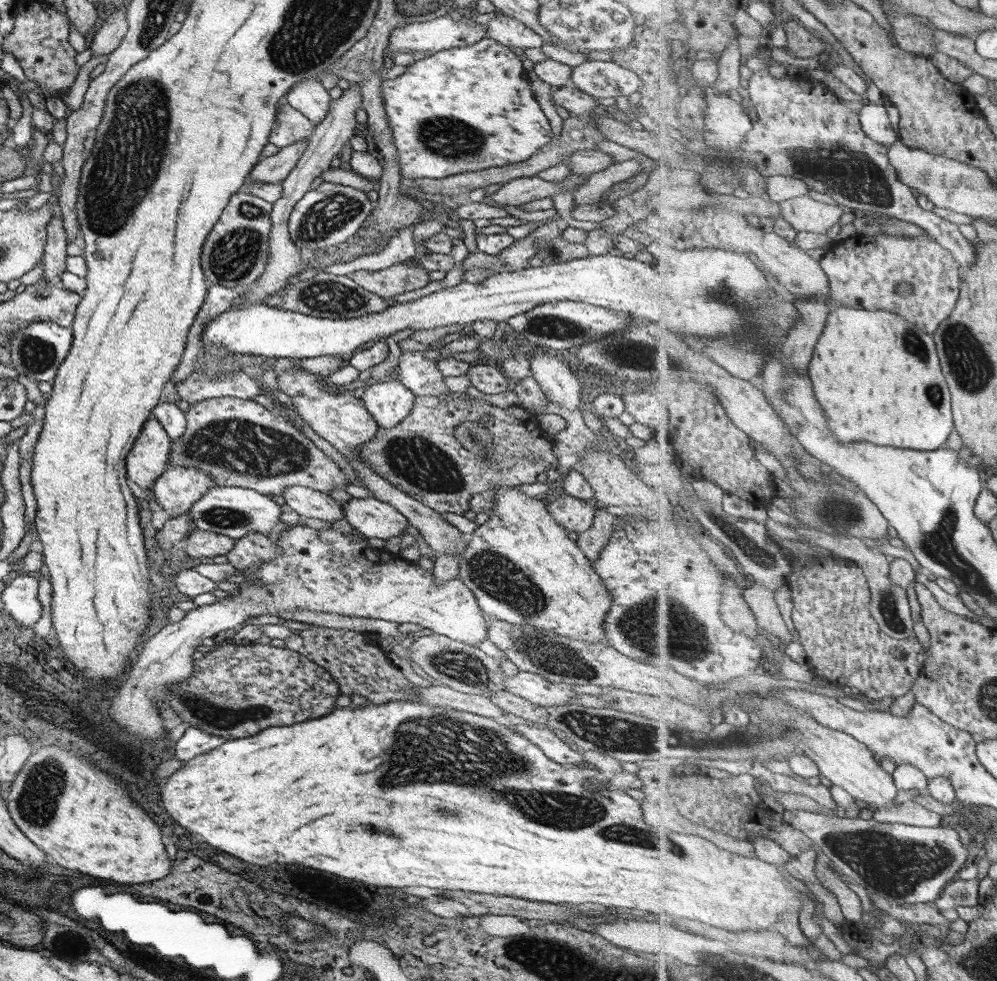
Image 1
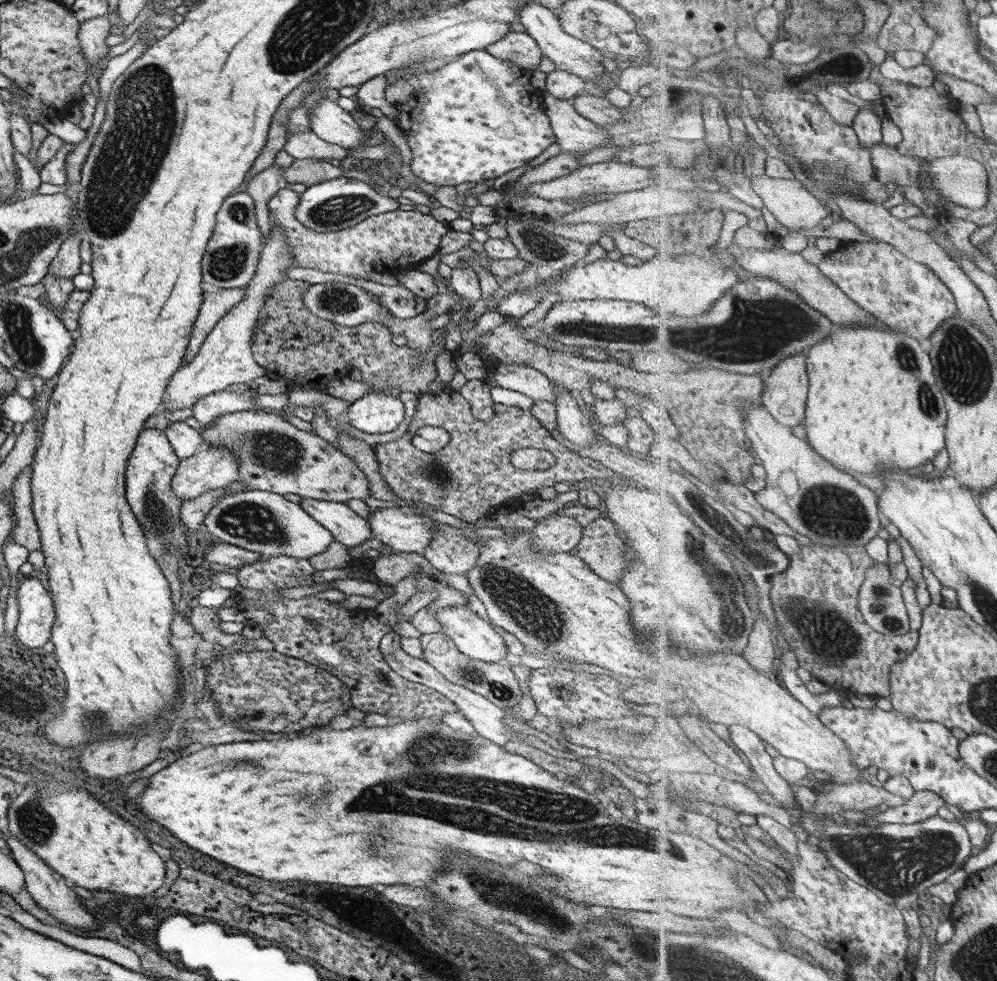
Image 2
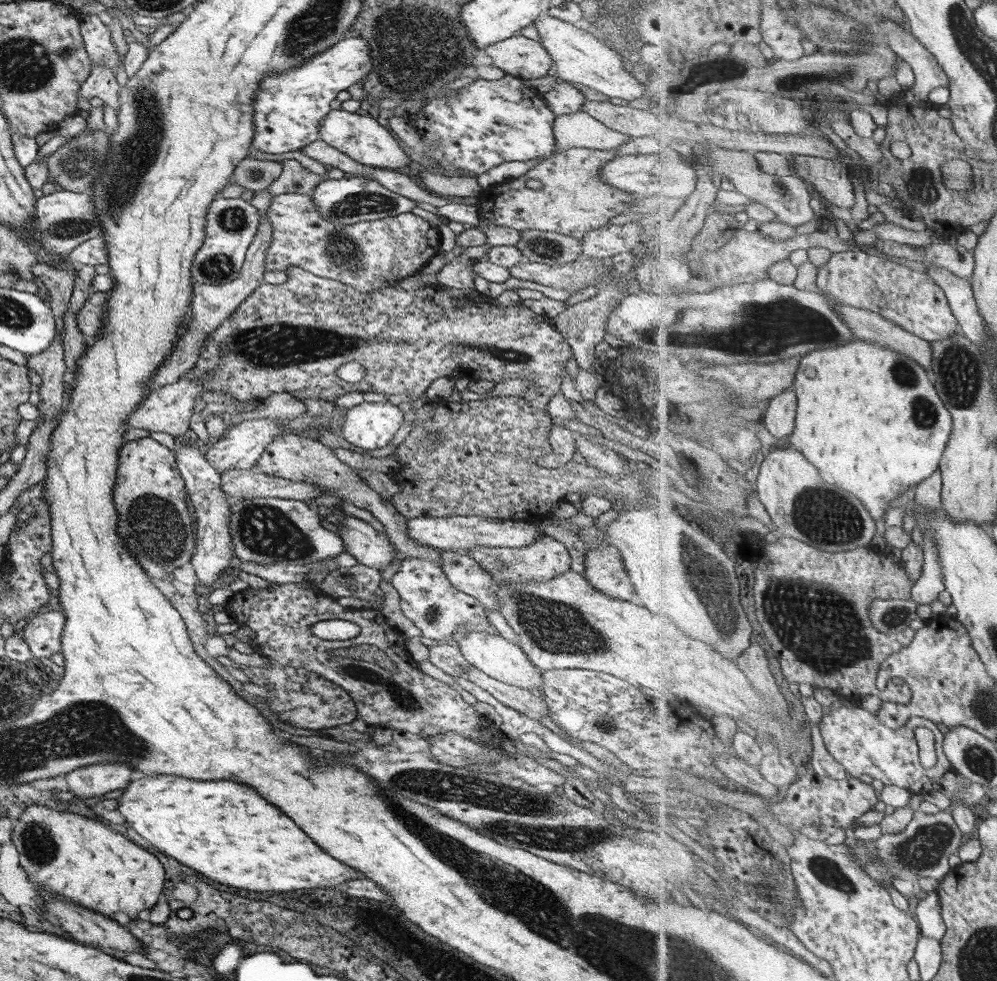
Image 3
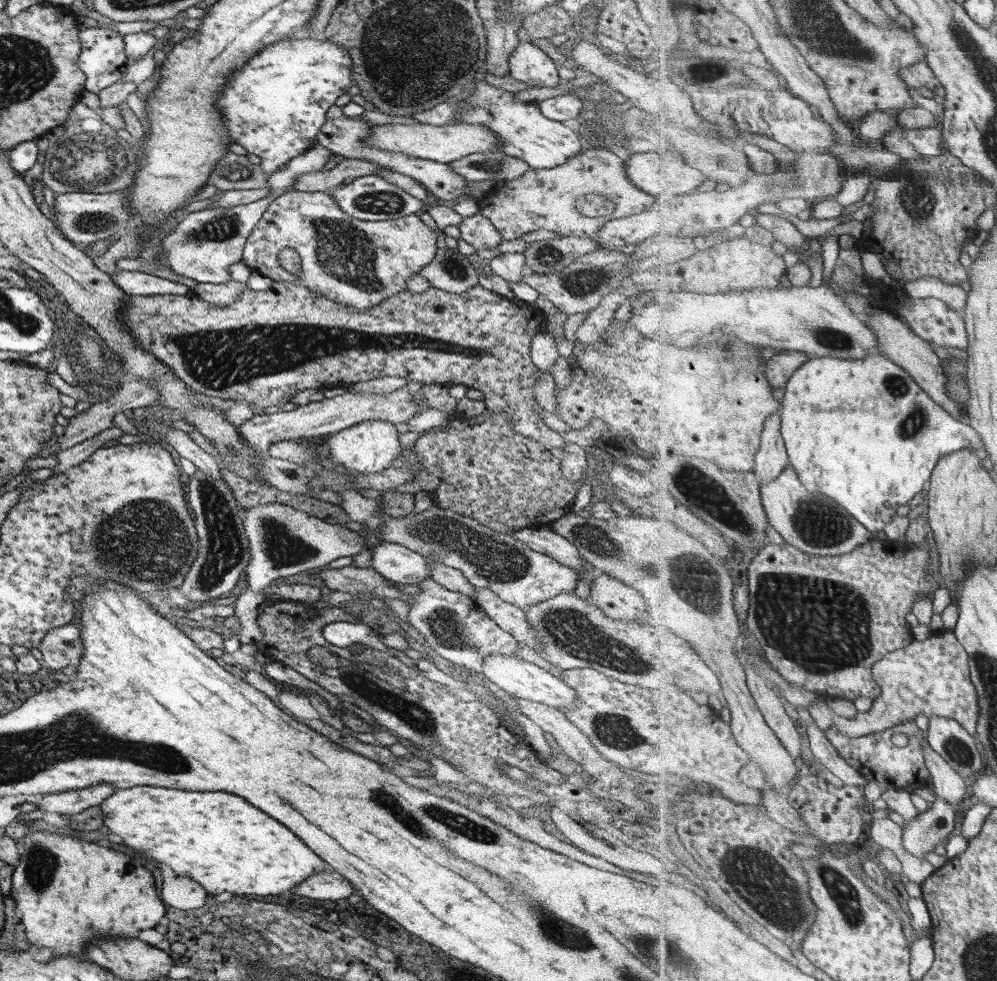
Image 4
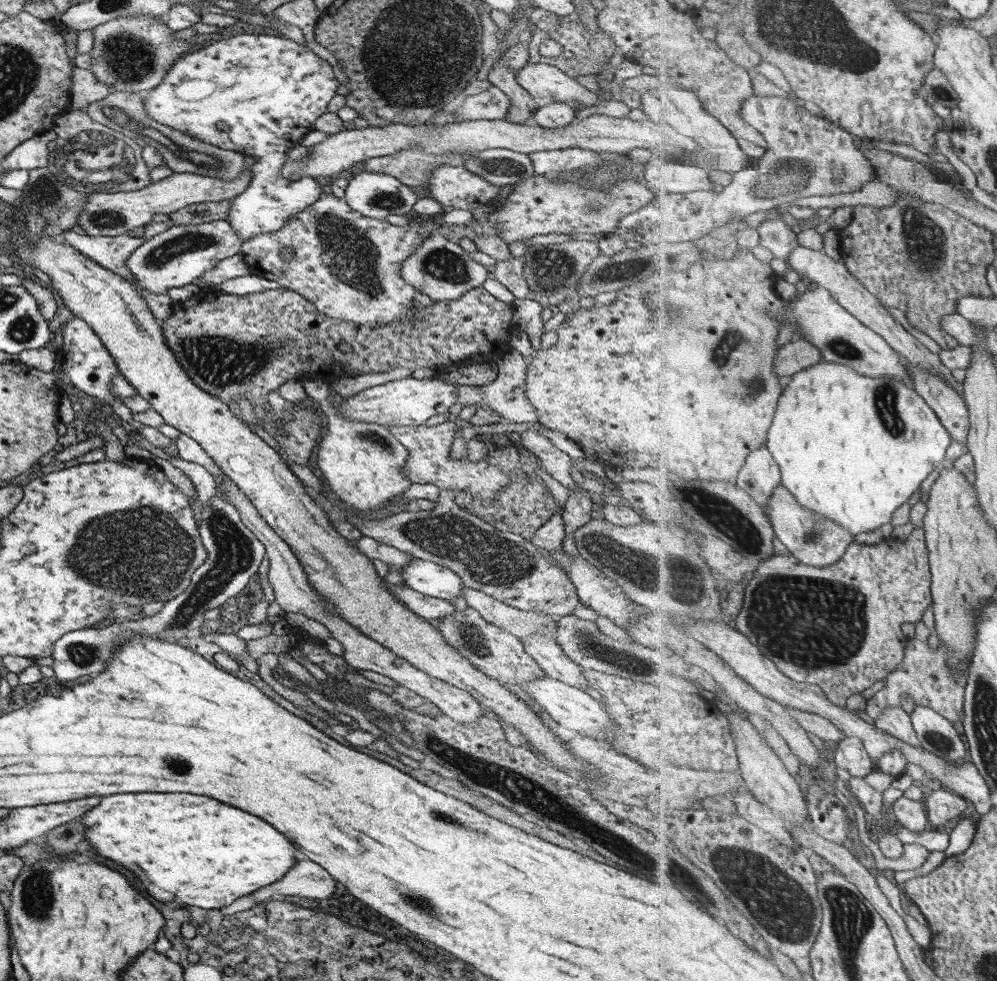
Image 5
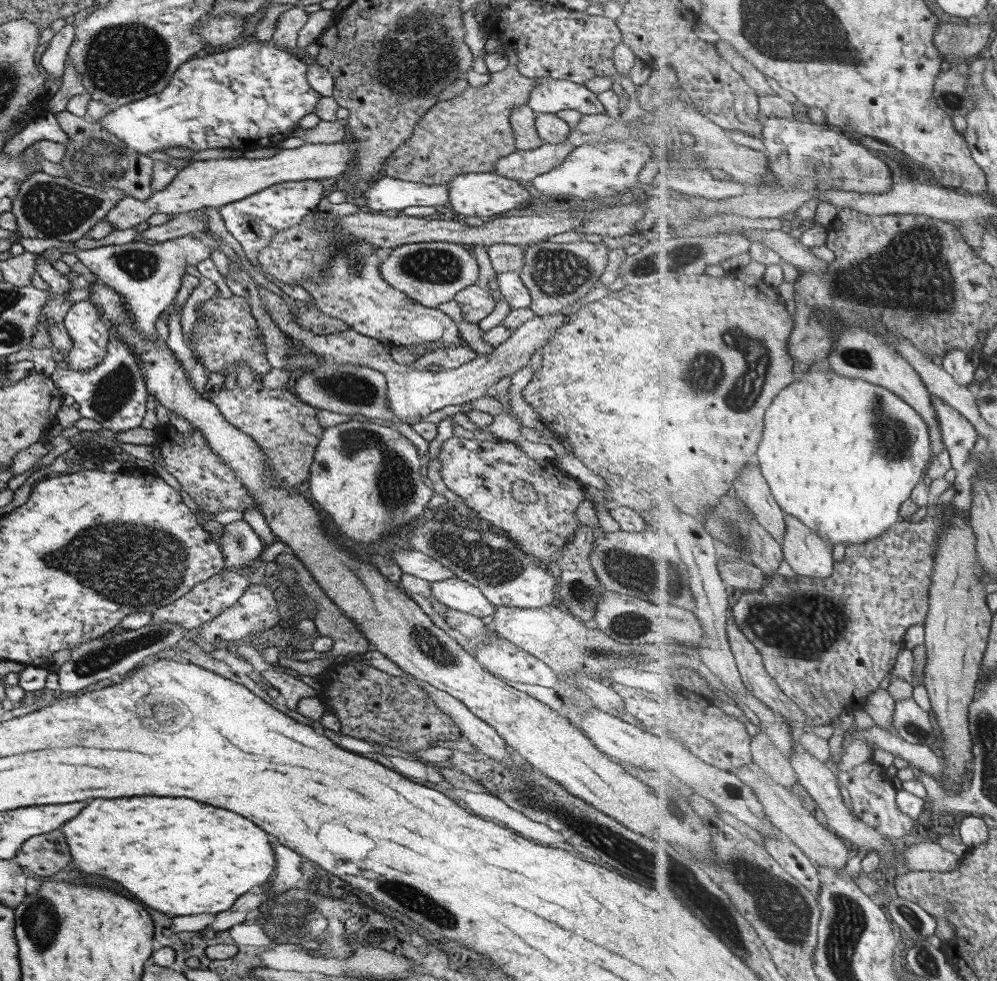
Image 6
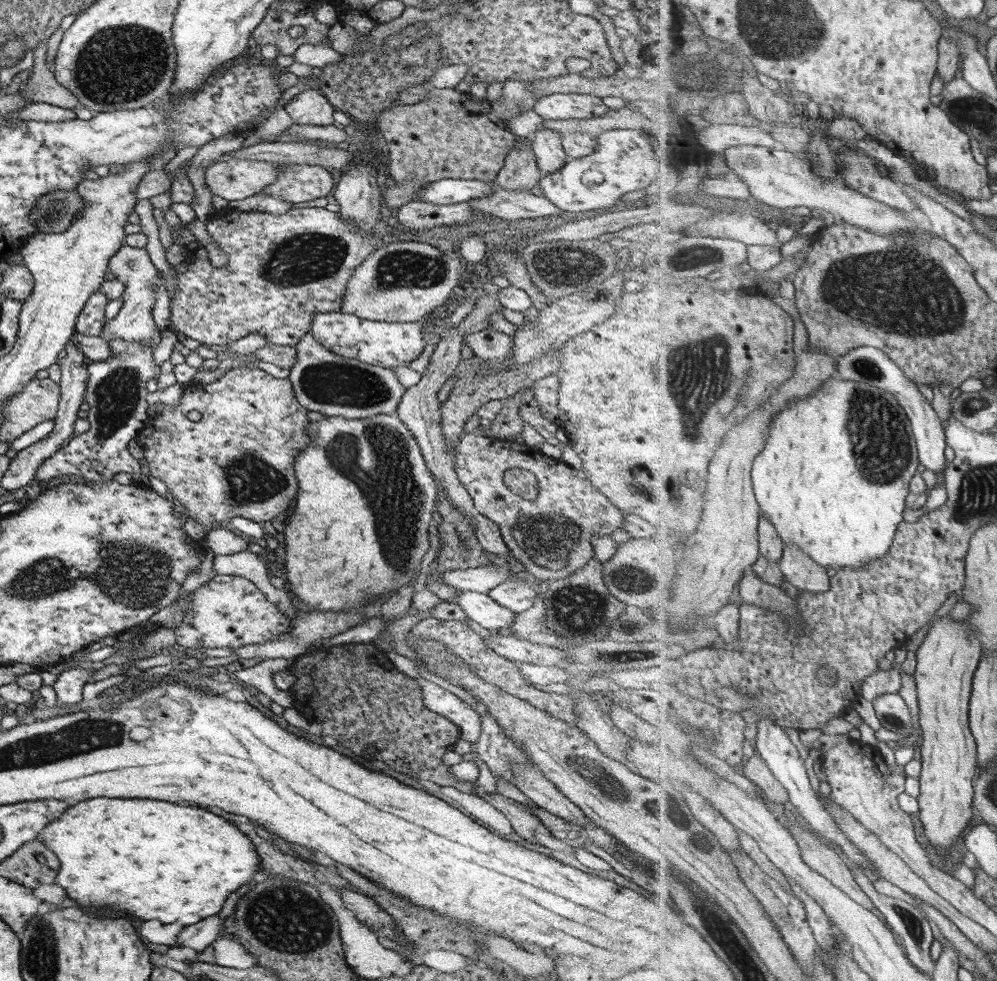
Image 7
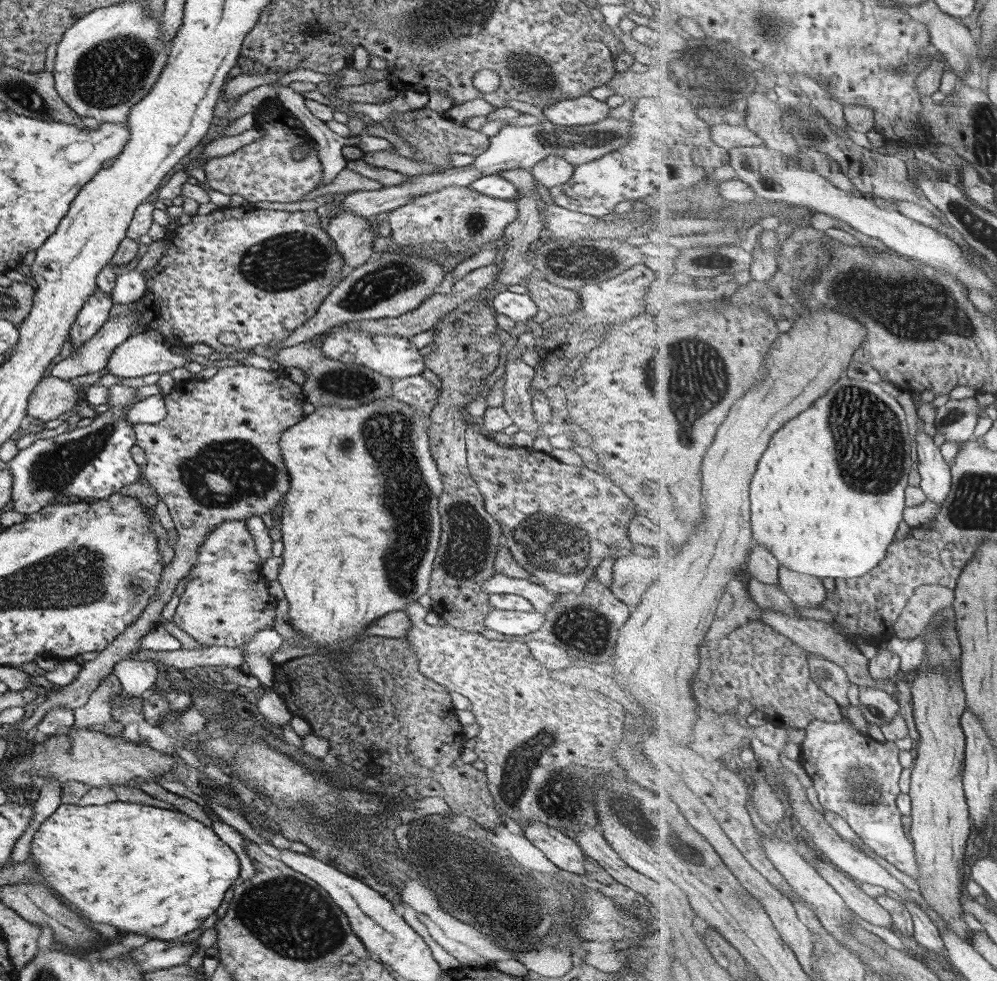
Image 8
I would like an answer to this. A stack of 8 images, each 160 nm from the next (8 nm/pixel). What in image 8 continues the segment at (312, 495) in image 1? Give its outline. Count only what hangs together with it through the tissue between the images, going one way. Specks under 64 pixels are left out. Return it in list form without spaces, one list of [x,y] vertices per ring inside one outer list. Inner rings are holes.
[[[491,609],[484,614],[484,626],[505,636],[525,636],[537,630],[543,622],[543,615],[535,611]]]

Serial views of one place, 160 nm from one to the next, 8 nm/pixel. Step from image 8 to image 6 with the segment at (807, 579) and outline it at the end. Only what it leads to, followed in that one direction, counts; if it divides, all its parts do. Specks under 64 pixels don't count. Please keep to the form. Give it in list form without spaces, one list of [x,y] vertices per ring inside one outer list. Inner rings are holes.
[[[786,514],[785,520],[786,533],[782,549],[786,562],[797,576],[828,579],[836,566],[834,544],[791,514]]]

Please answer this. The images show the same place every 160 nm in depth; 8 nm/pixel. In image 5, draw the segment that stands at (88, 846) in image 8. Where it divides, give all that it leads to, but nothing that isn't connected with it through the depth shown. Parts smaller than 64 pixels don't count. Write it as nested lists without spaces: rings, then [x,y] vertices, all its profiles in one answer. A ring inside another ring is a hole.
[[[135,792],[103,796],[101,802],[83,814],[85,840],[89,836],[91,846],[101,858],[113,860],[127,868],[143,882],[147,892],[167,904],[167,898],[177,898],[183,906],[199,907],[213,913],[224,910],[235,899],[246,897],[267,884],[277,882],[295,862],[295,848],[273,826],[261,822],[261,818],[219,804],[207,796],[195,794],[159,794],[159,792]]]

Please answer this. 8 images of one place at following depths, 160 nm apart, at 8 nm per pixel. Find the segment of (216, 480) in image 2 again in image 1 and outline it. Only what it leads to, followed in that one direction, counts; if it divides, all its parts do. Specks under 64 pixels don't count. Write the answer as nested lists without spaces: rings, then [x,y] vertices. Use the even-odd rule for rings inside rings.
[[[175,466],[162,472],[150,490],[159,508],[173,518],[185,513],[208,488],[215,485],[212,478],[200,470]]]

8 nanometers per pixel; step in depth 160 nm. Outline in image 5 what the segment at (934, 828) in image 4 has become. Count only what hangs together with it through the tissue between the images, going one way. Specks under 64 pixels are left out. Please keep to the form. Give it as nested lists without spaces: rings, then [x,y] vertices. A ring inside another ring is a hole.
[[[939,788],[924,797],[928,820],[936,829],[941,829],[949,820],[958,819],[967,810],[967,798],[947,788]]]

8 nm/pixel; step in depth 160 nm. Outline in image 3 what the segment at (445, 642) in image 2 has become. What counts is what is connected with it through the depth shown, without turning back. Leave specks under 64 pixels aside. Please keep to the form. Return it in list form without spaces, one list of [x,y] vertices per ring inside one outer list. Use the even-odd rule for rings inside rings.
[[[467,667],[464,678],[479,686],[493,696],[497,703],[507,706],[530,720],[540,721],[549,717],[547,705],[543,703],[542,697],[534,696],[528,690],[513,685],[505,684],[500,680],[495,680],[487,676],[484,672],[475,667]]]

